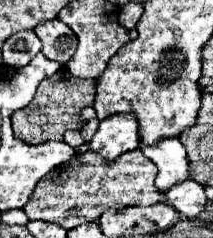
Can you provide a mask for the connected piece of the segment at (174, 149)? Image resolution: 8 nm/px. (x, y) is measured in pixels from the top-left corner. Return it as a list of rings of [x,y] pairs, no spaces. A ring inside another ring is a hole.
[[[178,137],[160,139],[156,145],[140,145],[140,151],[160,169],[156,177],[156,187],[160,193],[172,187],[172,183],[180,183],[190,177],[186,149]]]

